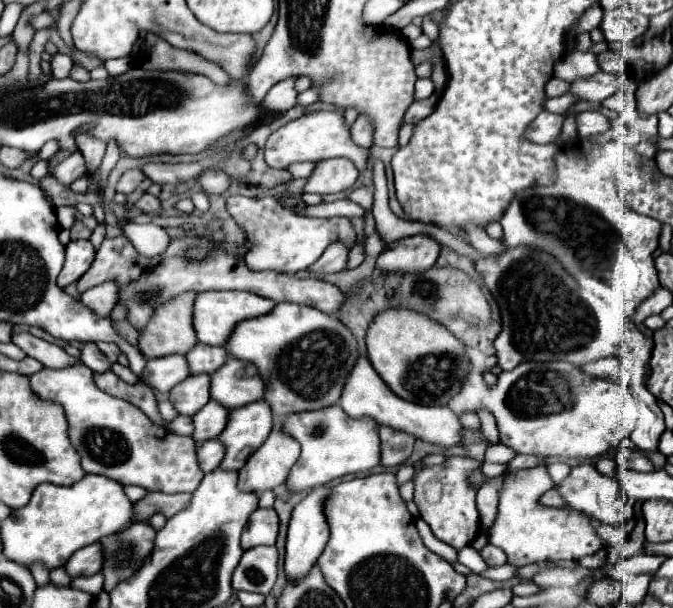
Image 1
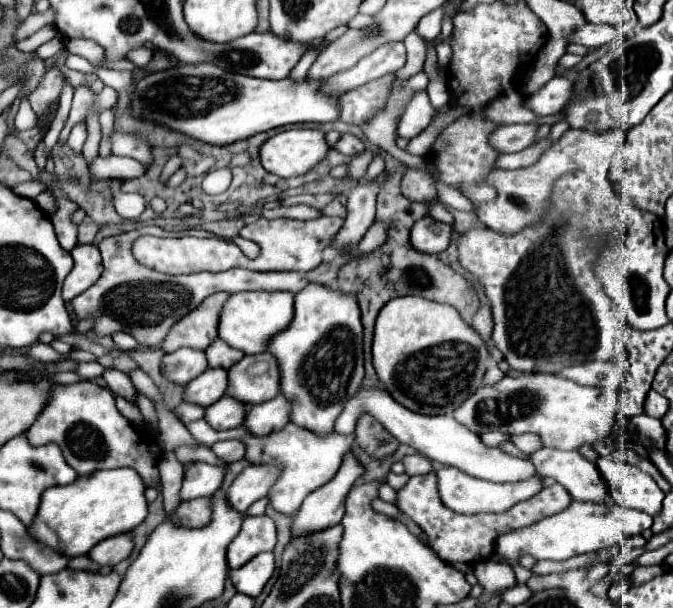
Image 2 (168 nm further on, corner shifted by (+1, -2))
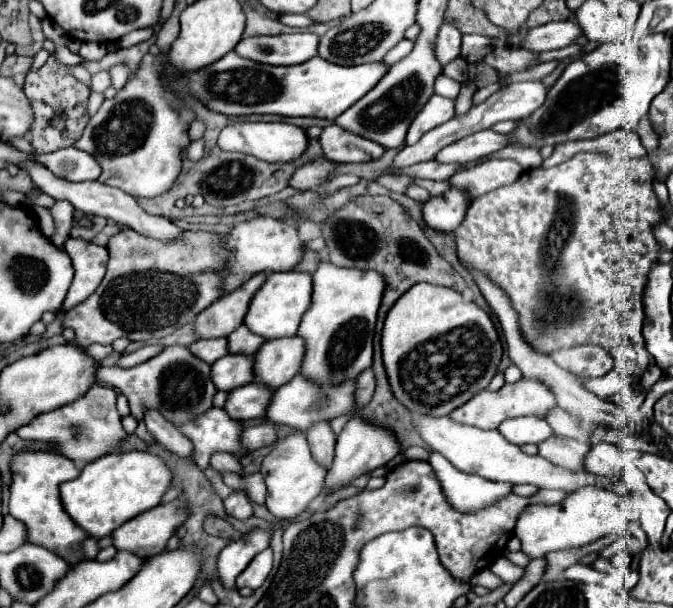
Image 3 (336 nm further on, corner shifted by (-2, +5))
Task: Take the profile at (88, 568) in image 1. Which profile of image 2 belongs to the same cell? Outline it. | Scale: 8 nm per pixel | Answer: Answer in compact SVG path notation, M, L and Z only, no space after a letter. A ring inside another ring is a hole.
M120 533L114 537L104 539L102 543L98 543L88 555L98 563L98 565L118 565L120 561L128 559L128 555L134 549L134 533Z

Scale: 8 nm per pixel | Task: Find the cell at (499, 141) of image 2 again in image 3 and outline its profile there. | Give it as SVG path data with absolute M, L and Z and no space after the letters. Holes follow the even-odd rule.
M491 128L483 130L483 132L475 132L471 136L465 136L463 140L457 140L453 144L449 144L447 148L443 148L435 160L437 162L471 162L471 160L479 160L485 158L493 152L499 152L501 148L509 146L511 140L507 134L499 134Z

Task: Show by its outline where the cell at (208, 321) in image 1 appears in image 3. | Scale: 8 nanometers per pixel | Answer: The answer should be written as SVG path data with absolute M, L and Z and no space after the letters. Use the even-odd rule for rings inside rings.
M273 272L267 276L265 284L251 298L249 310L243 318L243 324L257 336L265 340L295 336L303 312L311 304L311 274L307 272Z

